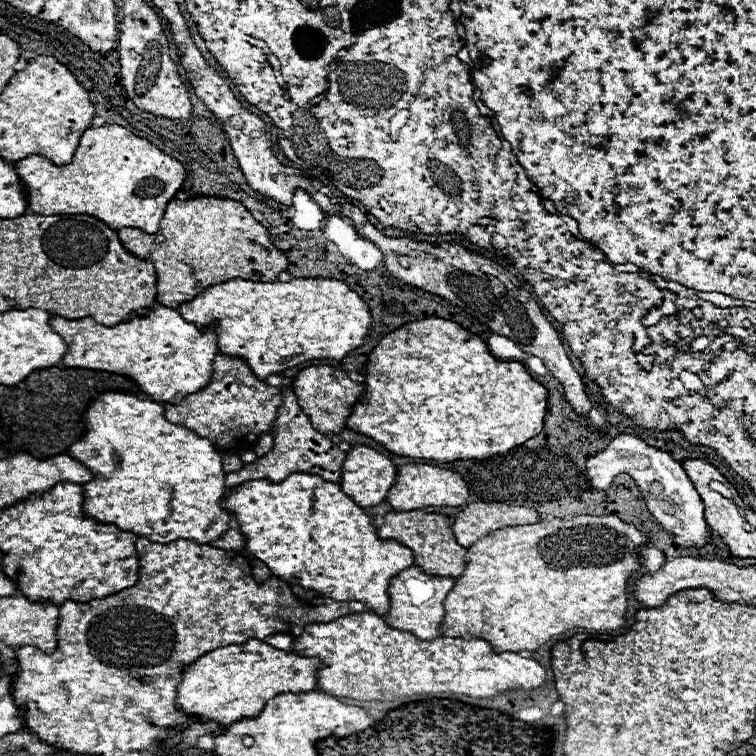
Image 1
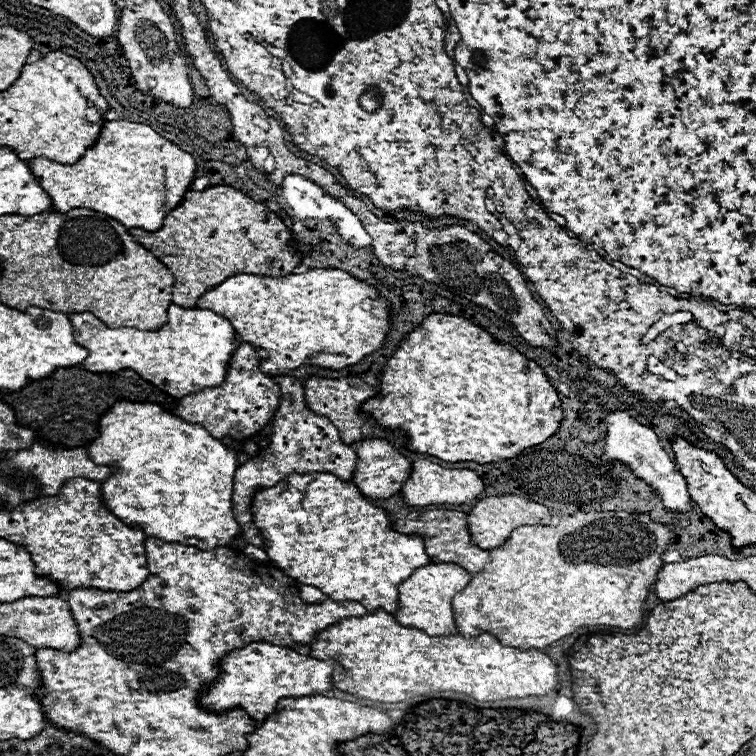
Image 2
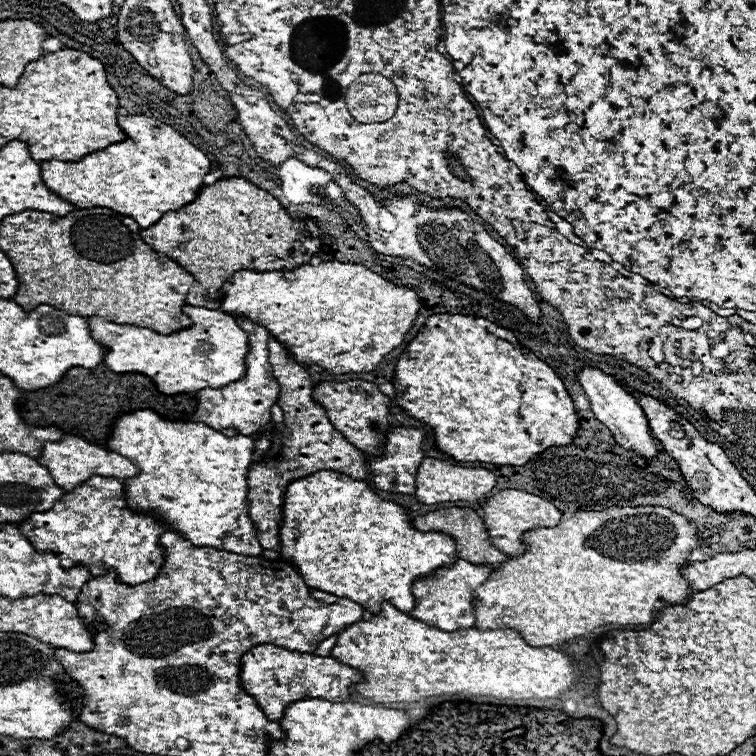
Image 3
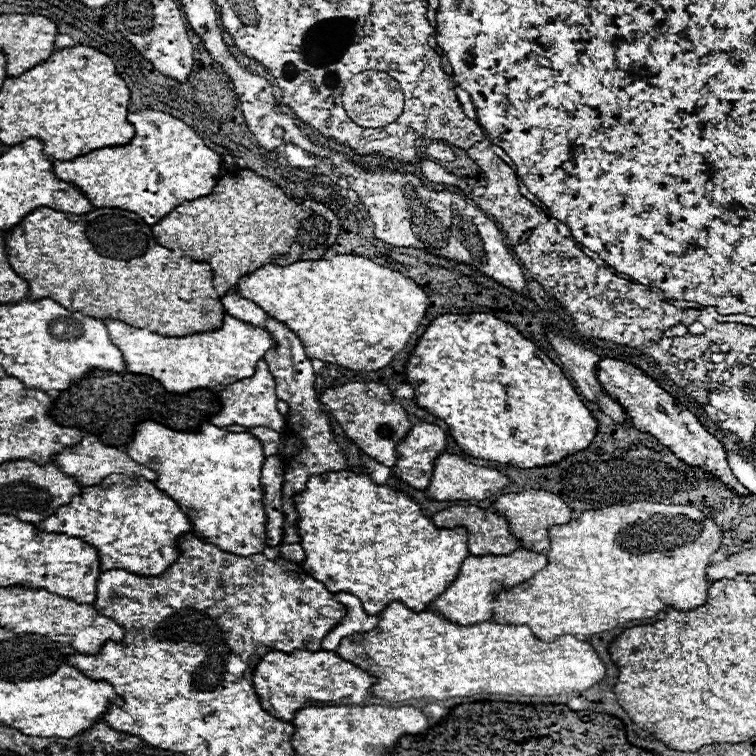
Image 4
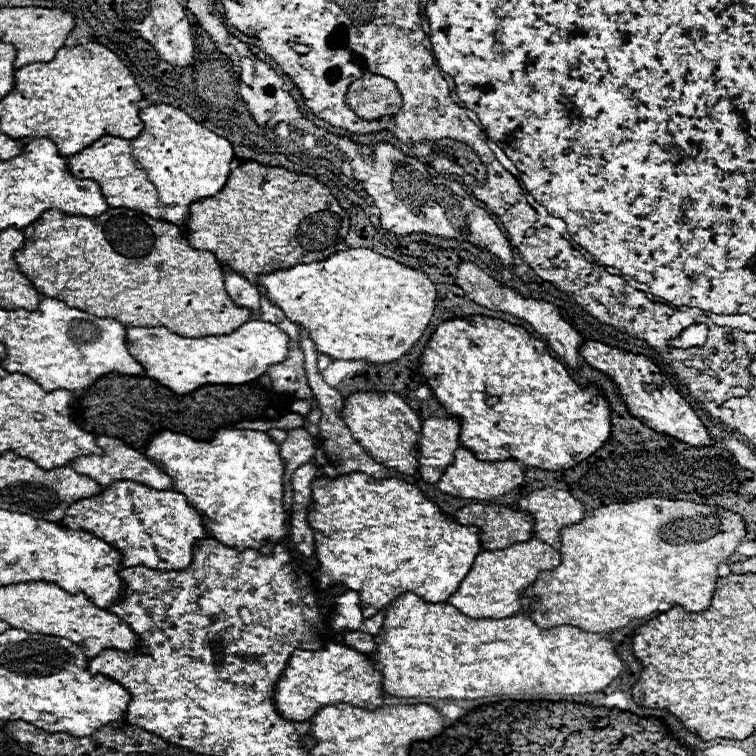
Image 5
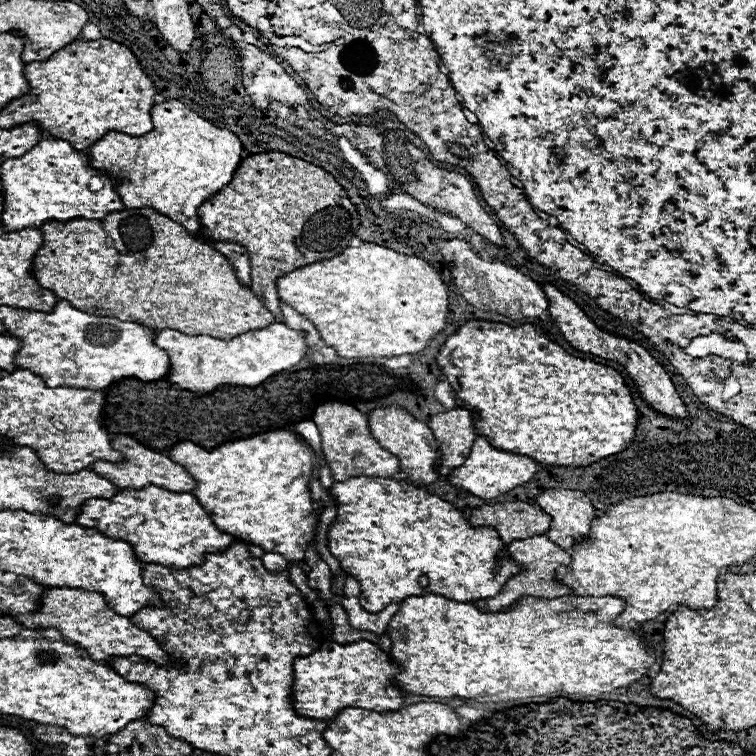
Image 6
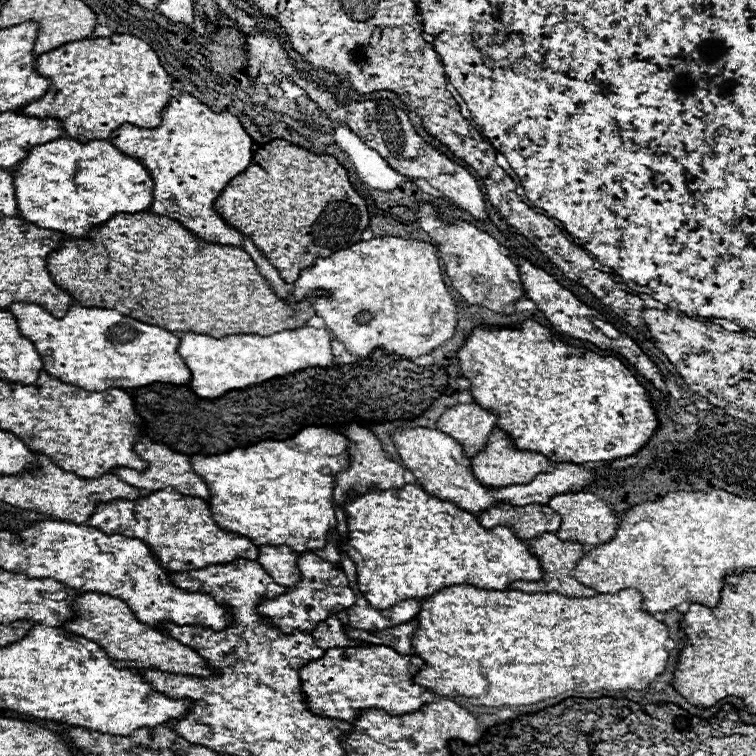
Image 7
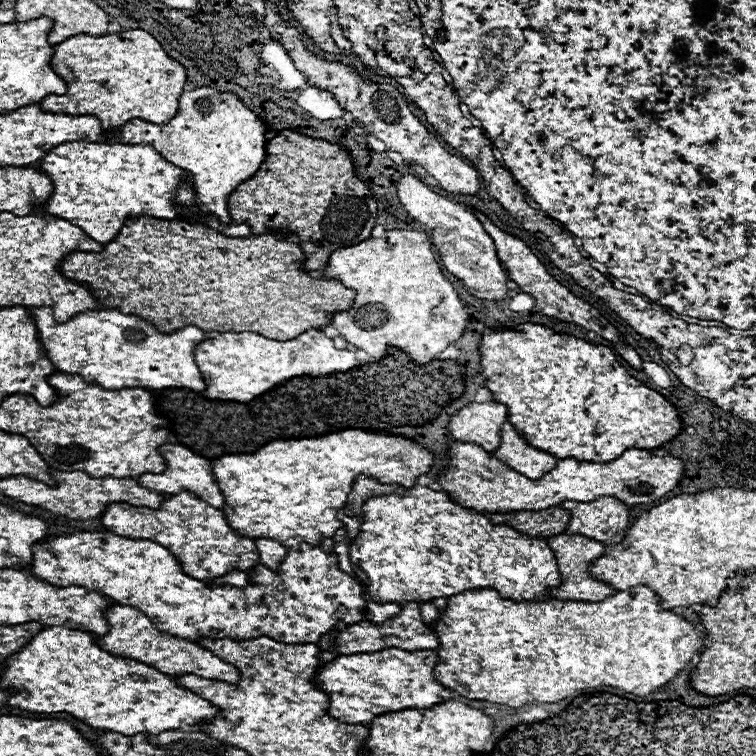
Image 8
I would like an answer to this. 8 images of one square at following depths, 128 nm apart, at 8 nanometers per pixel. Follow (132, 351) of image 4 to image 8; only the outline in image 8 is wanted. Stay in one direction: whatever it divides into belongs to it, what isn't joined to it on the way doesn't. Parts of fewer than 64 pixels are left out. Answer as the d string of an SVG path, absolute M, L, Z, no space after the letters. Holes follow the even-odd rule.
M308 328L304 334L284 342L270 340L254 332L214 334L214 338L206 338L196 344L194 360L200 366L202 378L206 382L206 390L202 392L202 396L208 396L212 400L252 400L252 396L260 396L260 392L268 392L268 388L274 388L276 384L284 384L284 380L290 380L292 376L300 376L300 374L324 376L324 372L336 372L340 368L354 368L356 364L360 364L352 350L334 348L332 338L328 338L324 330L316 330L316 328Z

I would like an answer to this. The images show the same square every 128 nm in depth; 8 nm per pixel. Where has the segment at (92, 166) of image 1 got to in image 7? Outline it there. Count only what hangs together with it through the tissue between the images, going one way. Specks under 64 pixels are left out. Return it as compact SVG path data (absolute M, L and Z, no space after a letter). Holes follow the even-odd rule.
M190 94L170 98L162 112L162 122L154 130L120 126L110 134L110 142L122 152L144 164L154 180L150 210L178 220L194 236L222 246L244 248L242 234L228 228L214 212L214 202L224 186L244 172L254 156L254 142L240 120L230 114L214 114Z

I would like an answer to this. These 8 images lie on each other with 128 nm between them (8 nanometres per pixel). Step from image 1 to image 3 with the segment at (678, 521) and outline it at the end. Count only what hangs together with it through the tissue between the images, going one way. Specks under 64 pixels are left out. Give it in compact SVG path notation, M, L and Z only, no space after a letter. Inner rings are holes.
M586 368L578 374L578 380L590 400L592 412L596 414L596 418L612 432L614 440L618 446L626 448L626 450L634 450L638 456L642 458L654 458L658 452L658 440L654 438L648 418L644 414L644 410L640 408L640 404L622 388L618 386L608 374L596 370L596 368Z

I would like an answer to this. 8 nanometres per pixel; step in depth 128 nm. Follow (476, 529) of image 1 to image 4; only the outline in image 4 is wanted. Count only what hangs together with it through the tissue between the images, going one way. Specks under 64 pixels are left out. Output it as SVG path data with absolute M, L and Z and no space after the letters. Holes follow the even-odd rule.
M524 490L524 492L502 494L492 504L492 510L508 520L510 532L520 542L520 548L534 550L534 552L546 552L550 548L550 542L548 542L550 526L566 524L572 520L572 512L566 508L566 502L560 500L560 496L544 490Z

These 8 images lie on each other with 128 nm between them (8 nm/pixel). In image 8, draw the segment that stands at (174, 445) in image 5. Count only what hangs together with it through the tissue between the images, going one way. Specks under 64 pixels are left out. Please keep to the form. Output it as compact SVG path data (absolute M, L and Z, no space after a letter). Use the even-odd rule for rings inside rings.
M344 430L344 432L330 432L330 434L324 434L324 436L318 436L318 438L304 438L304 440L274 440L272 444L264 444L262 448L258 448L254 454L244 454L244 456L222 456L220 460L212 460L212 472L214 472L214 478L216 478L216 484L220 488L220 492L224 494L224 516L230 524L230 528L234 528L234 532L242 534L242 536L248 536L248 538L270 538L270 540L276 540L280 542L282 546L286 548L300 548L302 542L310 544L310 546L320 546L320 542L324 538L332 538L336 534L336 530L342 526L342 522L338 520L338 510L344 506L346 502L346 496L350 492L350 486L352 486L352 480L358 476L358 474L370 474L370 476L376 476L378 480L384 480L384 482L398 482L402 484L404 488L410 488L414 484L414 480L420 476L420 474L426 474L430 470L430 466L434 464L434 456L424 450L420 444L408 440L408 438L402 438L402 436L376 436L372 432L360 432L360 430Z

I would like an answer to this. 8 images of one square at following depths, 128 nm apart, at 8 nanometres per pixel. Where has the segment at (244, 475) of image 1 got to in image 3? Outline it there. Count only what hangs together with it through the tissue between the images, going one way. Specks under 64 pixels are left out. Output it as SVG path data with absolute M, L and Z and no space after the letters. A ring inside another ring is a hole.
M270 336L270 364L272 372L280 384L280 396L278 406L284 412L284 420L276 426L276 432L272 432L272 446L268 448L264 458L250 466L248 470L248 516L252 524L256 526L256 534L260 540L260 546L264 550L276 550L278 546L278 522L282 518L280 506L282 496L294 478L310 476L318 470L334 470L342 472L354 480L366 480L366 462L364 452L356 446L348 444L348 440L330 424L330 418L326 416L324 408L320 408L312 400L312 382L310 374L304 366L296 364L288 352Z

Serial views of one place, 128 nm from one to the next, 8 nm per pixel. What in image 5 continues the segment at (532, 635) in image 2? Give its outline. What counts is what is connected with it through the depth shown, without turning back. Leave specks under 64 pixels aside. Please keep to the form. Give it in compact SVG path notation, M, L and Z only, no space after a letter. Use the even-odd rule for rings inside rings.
M642 498L596 508L582 522L566 526L564 532L560 532L562 546L558 552L562 562L552 570L544 570L536 582L522 592L520 614L528 614L542 630L570 624L584 632L606 634L636 618L646 618L656 611L663 613L674 606L682 606L688 612L702 612L712 604L718 564L734 554L744 534L746 526L742 516L696 502Z

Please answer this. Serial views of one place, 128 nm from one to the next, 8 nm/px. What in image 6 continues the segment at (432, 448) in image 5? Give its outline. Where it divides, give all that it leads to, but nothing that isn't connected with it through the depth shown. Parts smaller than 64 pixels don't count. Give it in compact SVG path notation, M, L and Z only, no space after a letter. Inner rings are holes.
M452 408L448 412L436 414L428 422L428 428L432 430L440 448L440 464L436 470L442 476L448 476L454 466L460 466L466 460L470 446L476 440L472 416L466 408Z

